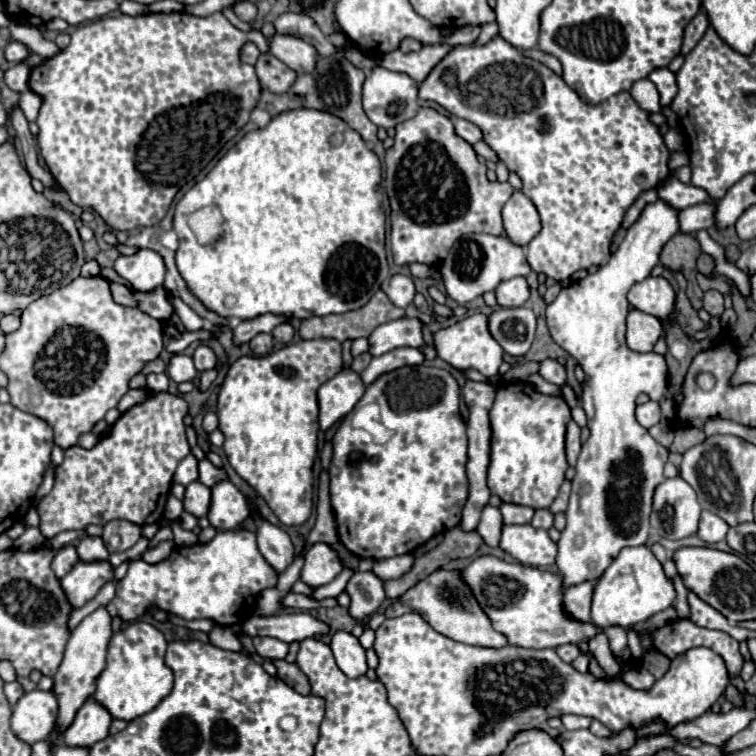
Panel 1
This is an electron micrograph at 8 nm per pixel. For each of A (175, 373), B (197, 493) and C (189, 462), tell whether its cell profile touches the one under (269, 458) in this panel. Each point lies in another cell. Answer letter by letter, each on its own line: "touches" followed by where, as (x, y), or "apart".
A: apart
B: apart
C: apart

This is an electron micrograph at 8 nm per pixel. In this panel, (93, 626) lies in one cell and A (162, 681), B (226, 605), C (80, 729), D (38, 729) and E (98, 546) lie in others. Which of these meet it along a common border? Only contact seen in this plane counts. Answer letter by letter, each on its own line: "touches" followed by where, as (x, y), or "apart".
A: touches (104, 665)
B: touches (108, 611)
C: touches (75, 714)
D: touches (58, 710)
E: apart

